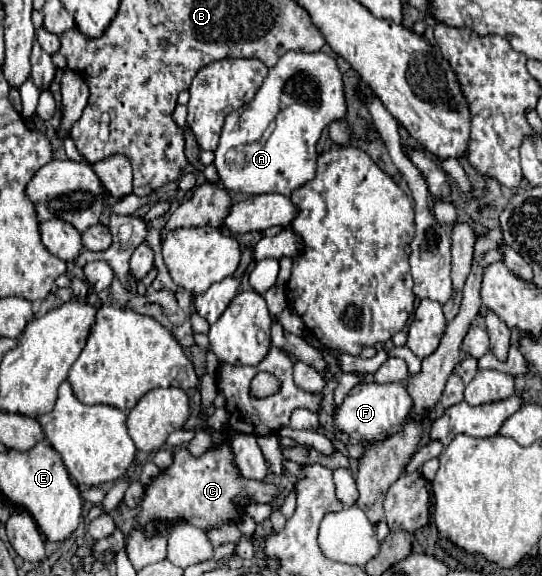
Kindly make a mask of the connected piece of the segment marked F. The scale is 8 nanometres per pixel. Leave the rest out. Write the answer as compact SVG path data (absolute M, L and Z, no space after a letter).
M360 383L356 385L340 409L334 413L334 423L340 431L348 433L356 441L382 441L398 431L402 431L402 423L408 419L414 401L406 391L404 383Z

